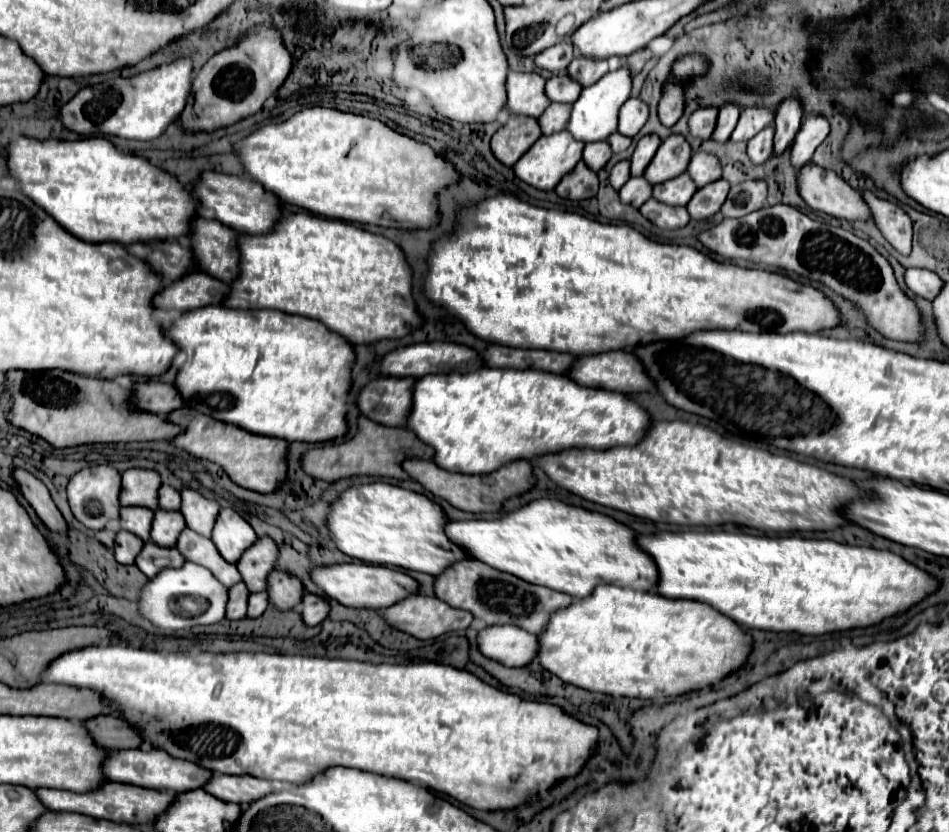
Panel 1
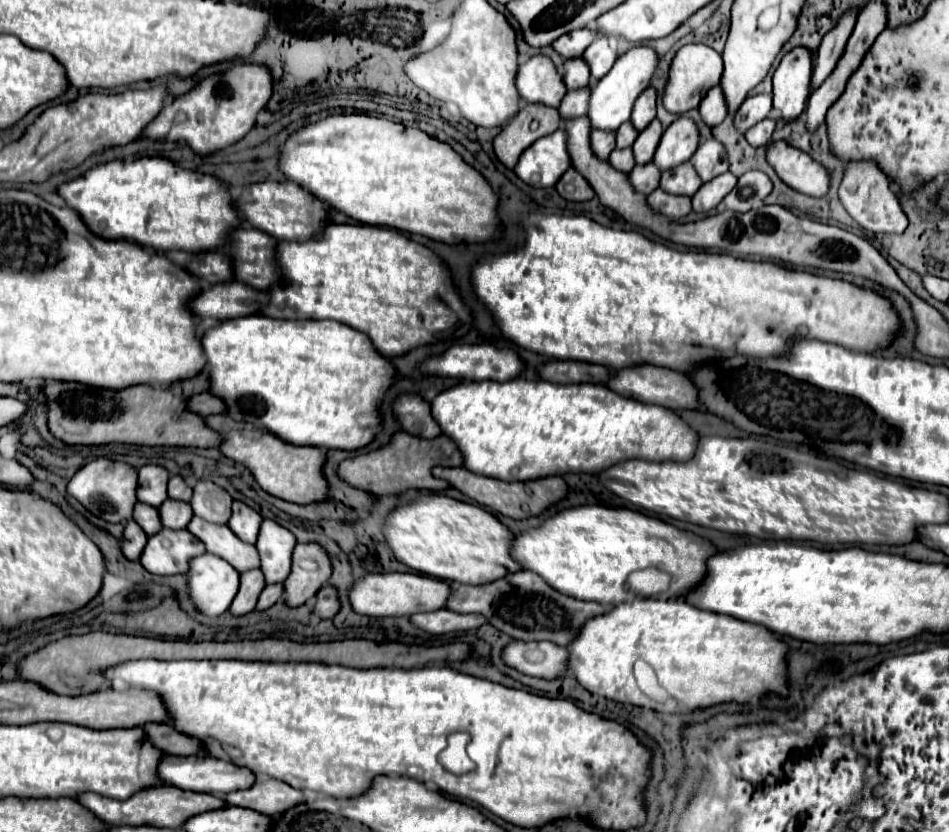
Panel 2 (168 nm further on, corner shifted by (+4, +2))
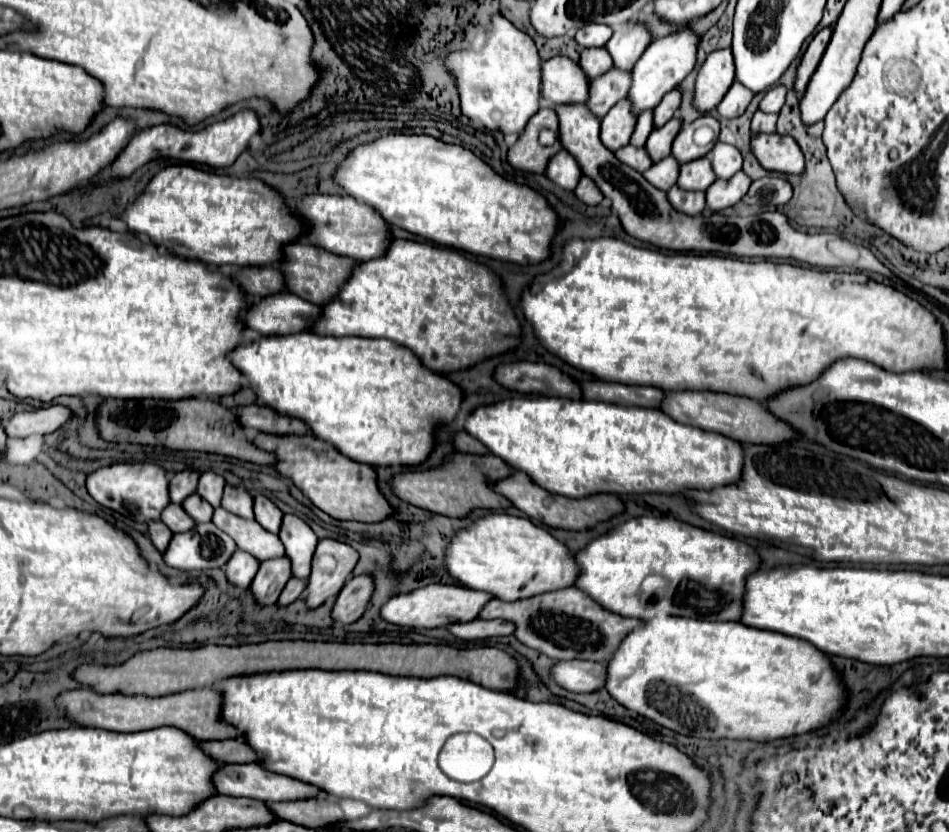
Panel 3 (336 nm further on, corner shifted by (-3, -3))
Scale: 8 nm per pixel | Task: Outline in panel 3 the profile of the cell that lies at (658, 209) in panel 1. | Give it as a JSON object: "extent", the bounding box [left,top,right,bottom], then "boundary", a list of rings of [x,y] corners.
{"extent":[667,186,705,216],"boundary":[[[673,186],[667,192],[667,198],[669,198],[669,204],[677,212],[685,212],[689,216],[697,216],[705,208],[705,194],[703,192],[685,192],[685,190]]]}

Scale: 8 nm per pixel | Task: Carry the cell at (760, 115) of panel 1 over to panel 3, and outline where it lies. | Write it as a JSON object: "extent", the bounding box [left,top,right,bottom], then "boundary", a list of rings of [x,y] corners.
{"extent":[759,86,787,112],"boundary":[[[775,86],[775,88],[771,88],[767,94],[765,94],[765,98],[761,100],[761,104],[759,104],[759,108],[761,108],[761,112],[779,112],[781,110],[781,106],[783,106],[783,102],[785,102],[785,94],[787,94],[787,88],[785,86]]]}

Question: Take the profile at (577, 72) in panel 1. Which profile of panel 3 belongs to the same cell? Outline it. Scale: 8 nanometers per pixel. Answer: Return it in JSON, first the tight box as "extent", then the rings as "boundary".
{"extent":[605,26,649,70],"boundary":[[[629,26],[627,32],[615,32],[605,44],[605,50],[611,54],[615,68],[631,70],[649,42],[649,34],[643,26]]]}

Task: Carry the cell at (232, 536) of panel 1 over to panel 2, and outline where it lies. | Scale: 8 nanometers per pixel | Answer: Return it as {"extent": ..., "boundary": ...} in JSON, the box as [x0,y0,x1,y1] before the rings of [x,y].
{"extent":[228,501,262,543],"boundary":[[[234,501],[232,507],[232,517],[228,521],[228,527],[246,543],[256,543],[258,531],[260,531],[260,523],[262,517],[258,511],[254,511],[252,507],[248,507],[242,501]]]}

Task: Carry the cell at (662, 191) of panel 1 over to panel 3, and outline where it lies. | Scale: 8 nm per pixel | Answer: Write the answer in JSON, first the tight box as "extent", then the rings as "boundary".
{"extent":[677,158,715,192],"boundary":[[[701,158],[701,160],[693,160],[689,164],[683,164],[679,170],[679,178],[677,178],[677,186],[681,190],[691,190],[691,192],[705,192],[713,182],[715,182],[715,172],[711,168],[709,158]]]}

